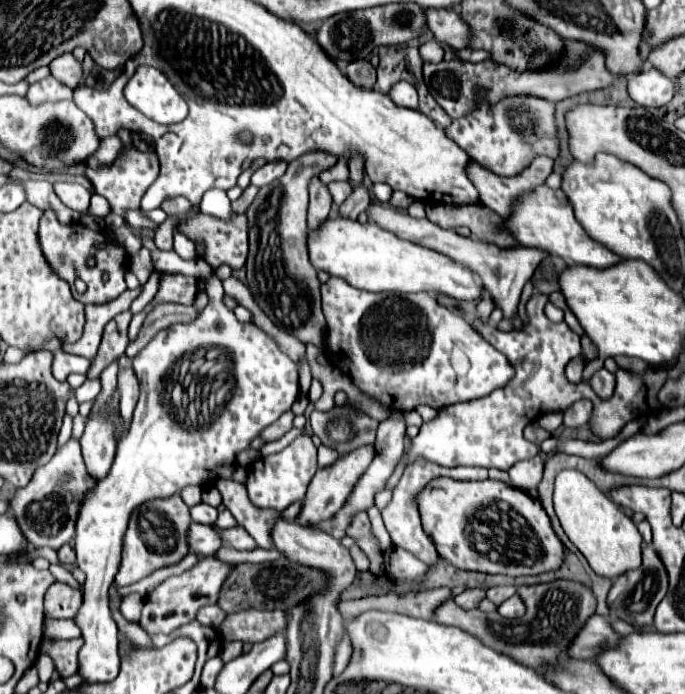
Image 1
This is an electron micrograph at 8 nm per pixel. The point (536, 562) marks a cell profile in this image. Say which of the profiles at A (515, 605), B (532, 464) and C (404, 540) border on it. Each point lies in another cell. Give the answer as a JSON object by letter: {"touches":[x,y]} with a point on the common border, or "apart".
{"A":"apart","B":{"touches":[517,487]},"C":{"touches":[419,511]}}

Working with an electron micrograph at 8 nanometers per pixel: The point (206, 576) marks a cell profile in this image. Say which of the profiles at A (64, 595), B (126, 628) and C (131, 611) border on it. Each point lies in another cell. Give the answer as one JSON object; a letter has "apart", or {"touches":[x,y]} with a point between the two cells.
{"A":"apart","B":{"touches":[143,629]},"C":{"touches":[142,610]}}

